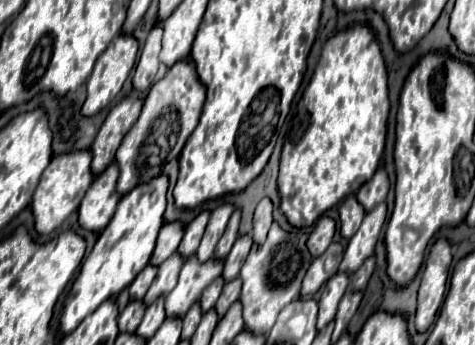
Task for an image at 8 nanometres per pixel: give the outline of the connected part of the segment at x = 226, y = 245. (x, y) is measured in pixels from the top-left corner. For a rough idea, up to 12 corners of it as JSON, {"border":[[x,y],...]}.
{"border":[[235,211],[221,237],[215,257],[225,261],[237,239],[241,211]]}

